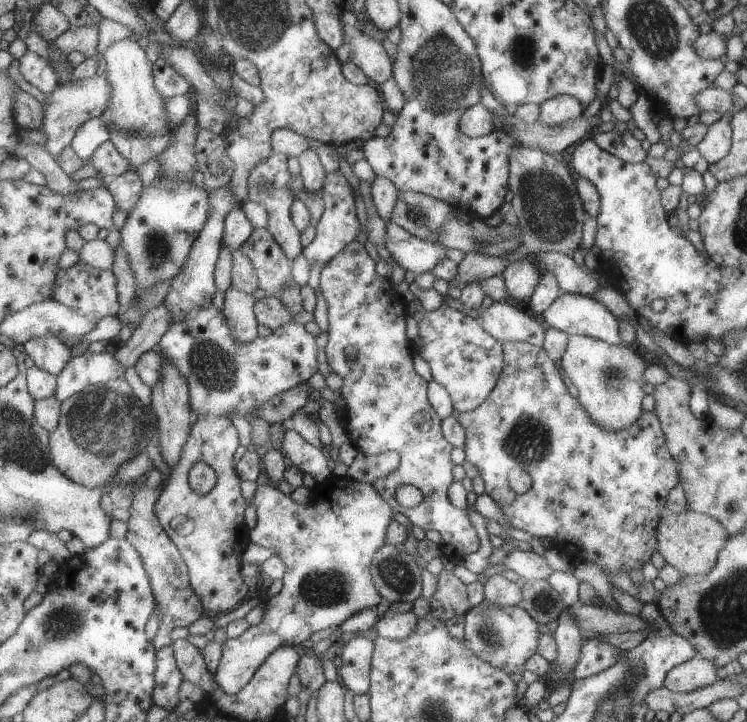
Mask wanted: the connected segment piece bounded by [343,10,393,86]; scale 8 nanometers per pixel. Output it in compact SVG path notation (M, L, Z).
M345 11L344 32L347 32L354 50L354 61L368 76L375 86L381 85L389 78L393 78L393 60L386 53L382 42L374 40L370 34L364 32L362 20L354 11Z

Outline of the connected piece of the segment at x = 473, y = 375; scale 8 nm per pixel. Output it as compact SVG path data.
M444 302L418 319L422 338L420 356L430 365L433 379L451 396L455 414L478 408L494 390L504 368L502 341L484 330L481 321L463 314Z

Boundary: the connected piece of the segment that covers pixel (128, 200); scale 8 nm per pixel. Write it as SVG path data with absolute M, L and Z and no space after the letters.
M129 170L126 174L118 176L108 184L108 187L115 193L119 210L127 212L128 215L140 204L145 189L144 180L137 170Z

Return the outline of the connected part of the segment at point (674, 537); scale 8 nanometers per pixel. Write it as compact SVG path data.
M692 510L680 514L666 511L658 523L657 551L683 575L708 574L716 566L718 553L728 542L729 535L722 523L711 516Z

